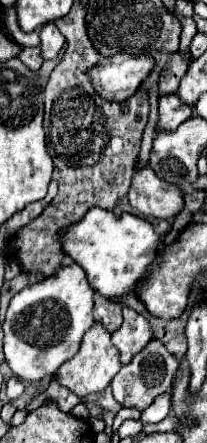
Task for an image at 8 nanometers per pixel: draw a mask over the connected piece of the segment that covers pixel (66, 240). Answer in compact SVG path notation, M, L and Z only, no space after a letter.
M92 207L60 237L60 247L86 271L92 289L108 299L136 289L138 281L150 271L154 257L158 255L158 245L160 237L146 219L130 213L114 215L100 207Z

